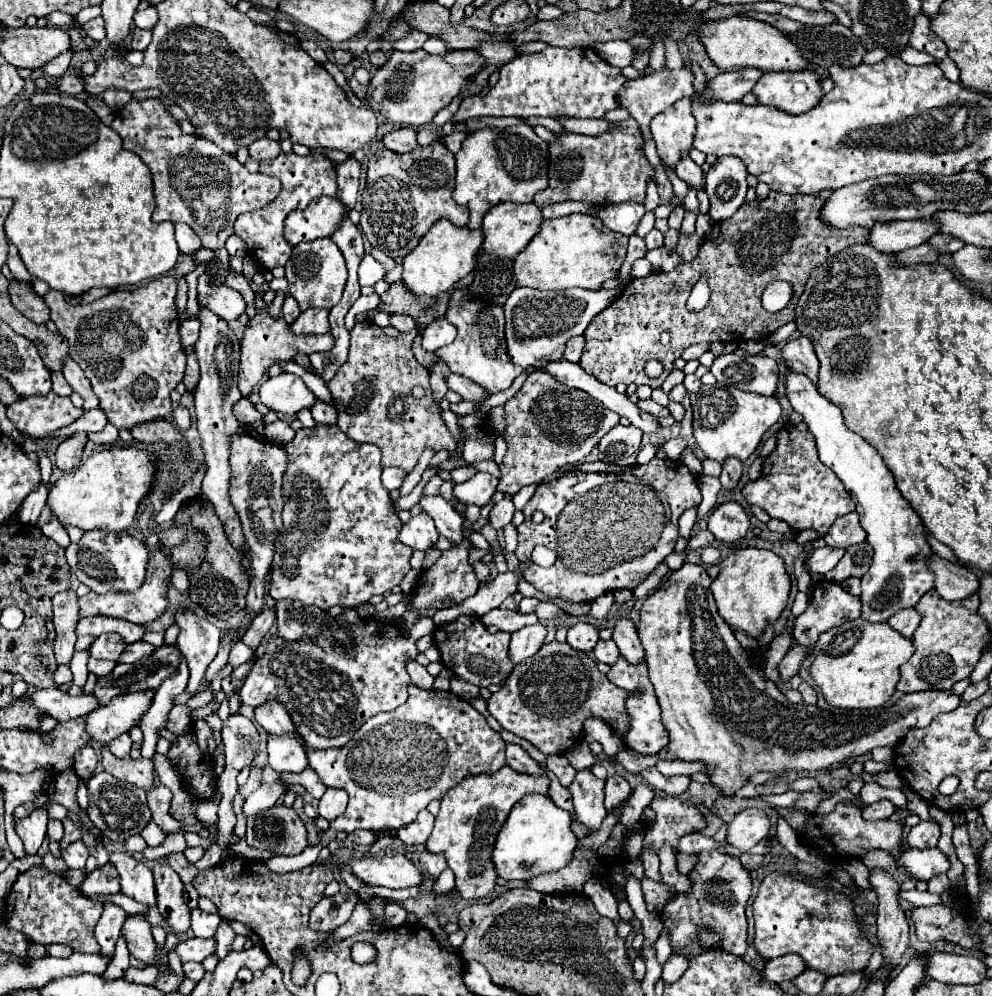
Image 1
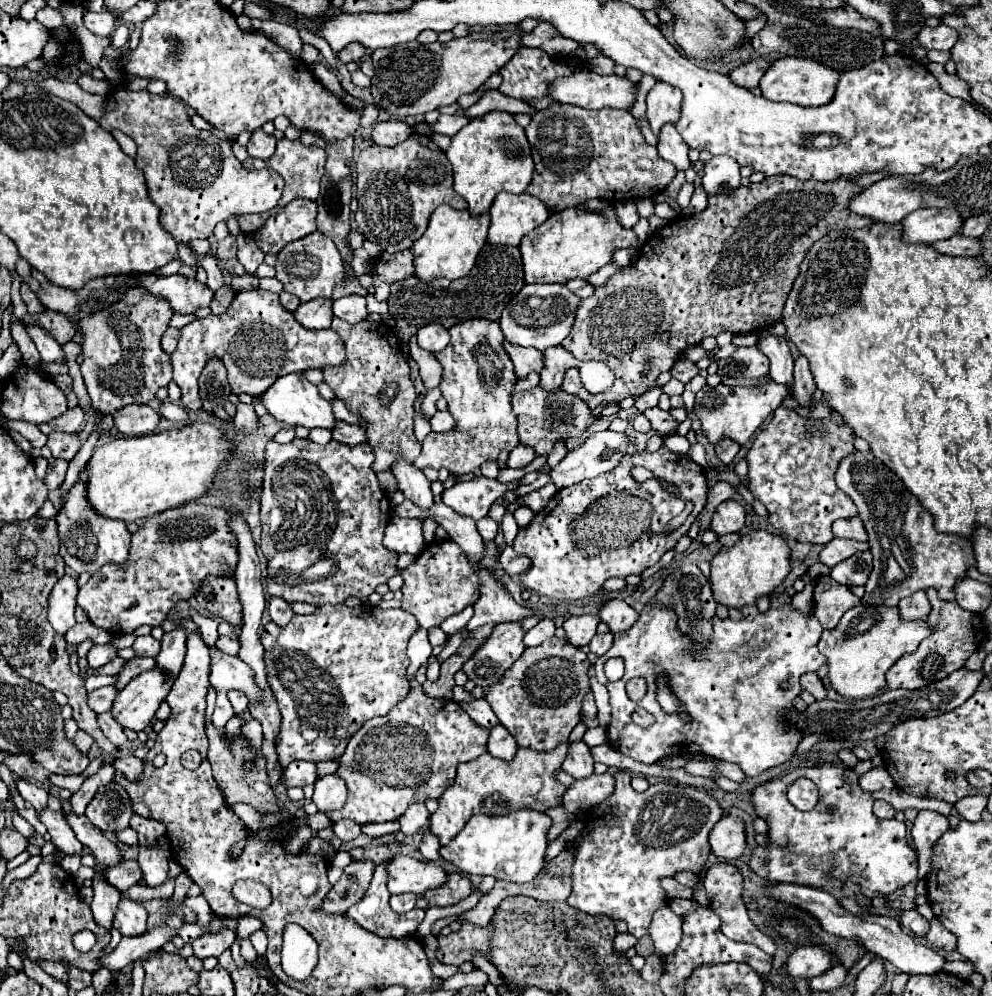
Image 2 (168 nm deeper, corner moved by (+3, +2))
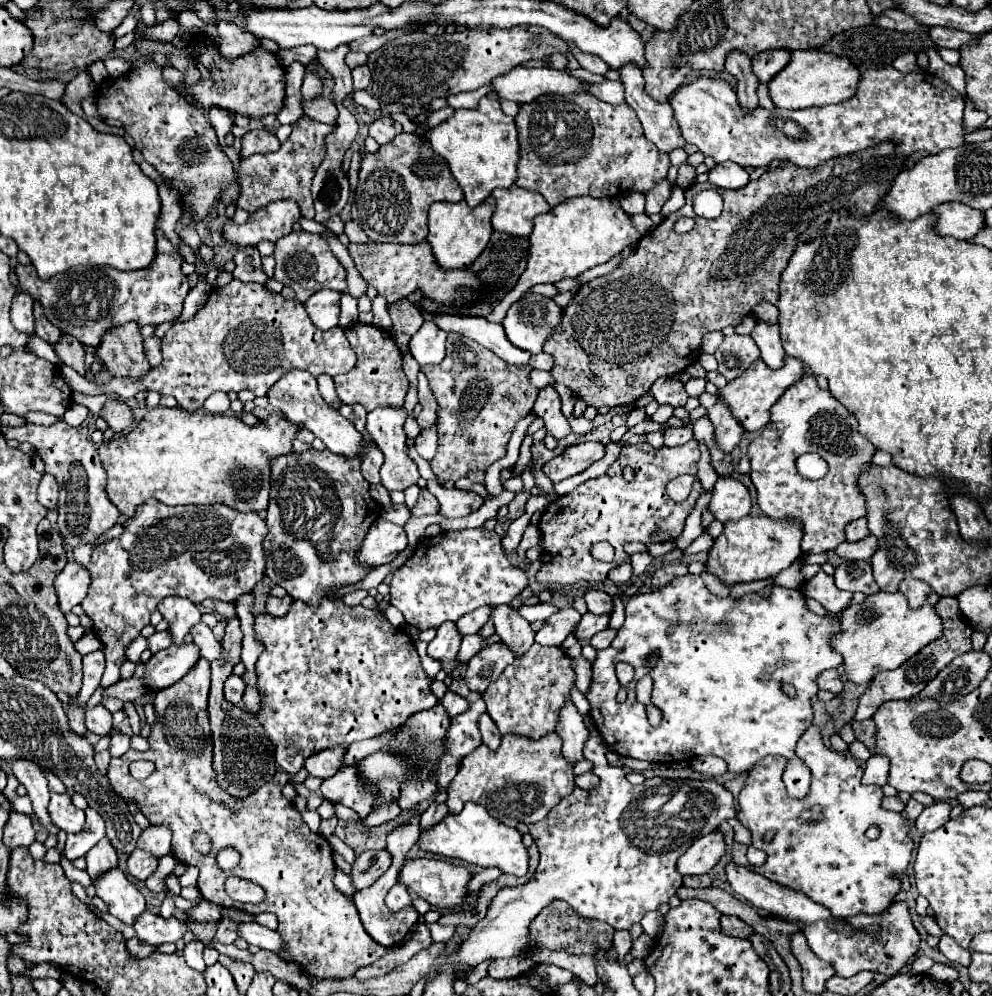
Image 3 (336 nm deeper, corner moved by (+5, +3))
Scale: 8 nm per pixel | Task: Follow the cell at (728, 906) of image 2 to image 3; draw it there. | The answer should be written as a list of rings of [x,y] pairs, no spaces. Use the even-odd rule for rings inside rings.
[[[722,915],[720,921],[722,921],[722,931],[726,935],[748,939],[754,933],[754,929],[748,923],[744,923],[742,919],[738,919],[738,917],[726,917],[726,915]]]

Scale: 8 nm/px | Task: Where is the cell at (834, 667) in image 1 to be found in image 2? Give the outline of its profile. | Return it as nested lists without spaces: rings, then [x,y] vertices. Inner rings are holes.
[[[856,606],[850,608],[838,622],[836,628],[824,630],[818,642],[818,650],[828,658],[828,680],[832,688],[844,698],[872,698],[884,686],[884,674],[888,668],[908,652],[914,652],[920,642],[930,634],[924,620],[902,622],[898,618],[898,608],[888,606]]]

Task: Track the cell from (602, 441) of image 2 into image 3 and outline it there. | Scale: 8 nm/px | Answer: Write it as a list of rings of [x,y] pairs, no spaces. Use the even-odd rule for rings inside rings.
[[[584,441],[578,445],[570,445],[560,455],[550,459],[542,467],[542,471],[548,475],[548,479],[552,483],[560,483],[560,481],[584,471],[588,465],[596,463],[598,459],[602,459],[604,453],[606,453],[606,449],[598,441]]]

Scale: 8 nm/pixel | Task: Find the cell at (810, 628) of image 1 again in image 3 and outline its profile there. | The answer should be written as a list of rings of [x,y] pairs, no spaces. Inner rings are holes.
[[[818,571],[812,579],[808,579],[802,587],[806,597],[816,599],[818,603],[822,603],[826,607],[826,611],[836,613],[844,607],[848,607],[848,603],[852,601],[852,593],[848,591],[840,591],[838,587],[834,587],[834,579],[830,575],[826,575],[824,571]]]

